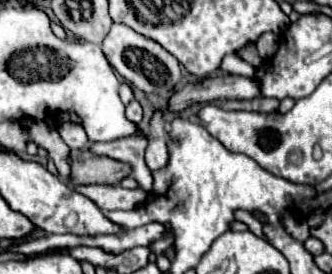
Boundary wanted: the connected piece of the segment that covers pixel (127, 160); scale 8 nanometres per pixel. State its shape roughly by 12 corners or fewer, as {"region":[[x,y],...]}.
{"region":[[147,136],[95,142],[87,150],[131,166],[131,176],[153,200],[145,164]]}

